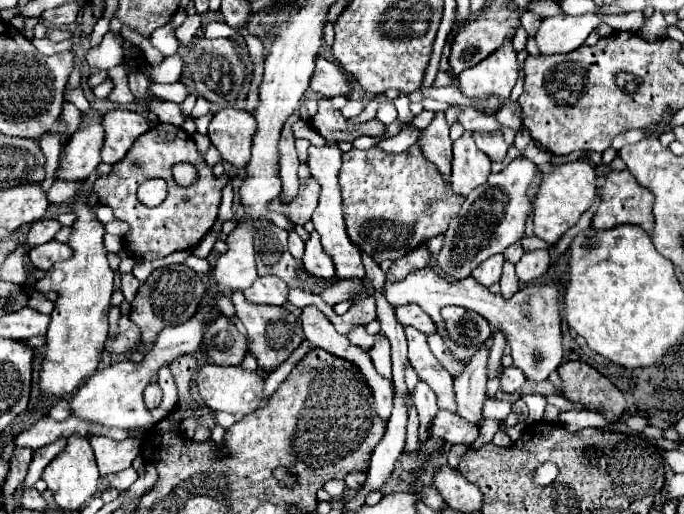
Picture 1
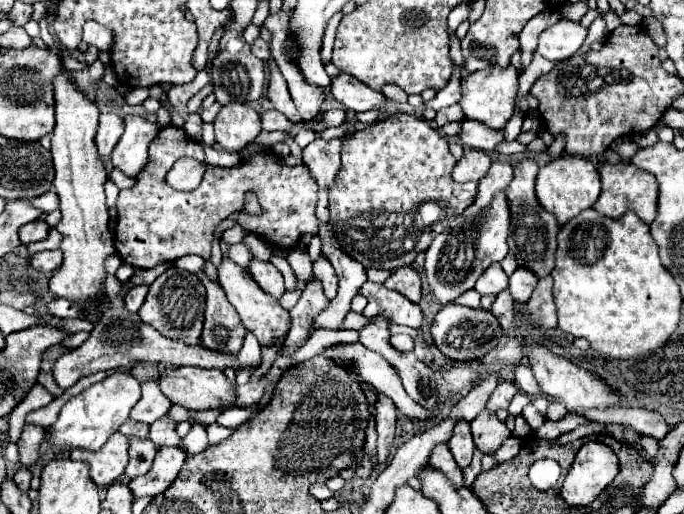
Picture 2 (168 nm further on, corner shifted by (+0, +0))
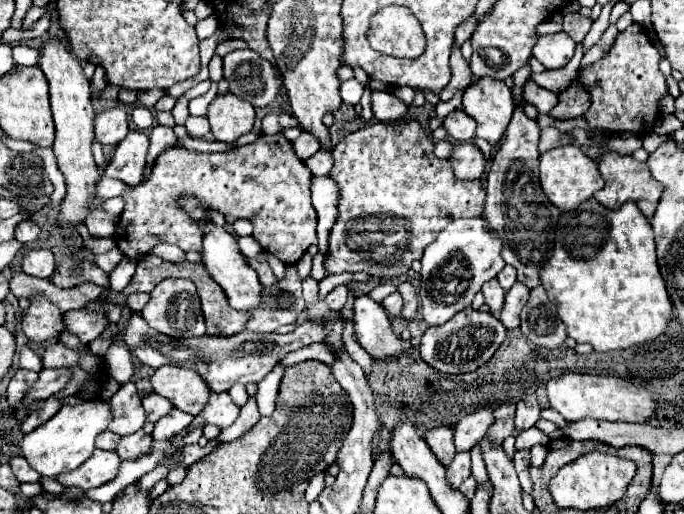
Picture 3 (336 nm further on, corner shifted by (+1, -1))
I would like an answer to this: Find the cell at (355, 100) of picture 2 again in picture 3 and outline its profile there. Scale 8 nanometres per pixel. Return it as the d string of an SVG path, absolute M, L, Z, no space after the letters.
M373 92L373 112L375 120L403 120L409 112L409 106L389 92Z

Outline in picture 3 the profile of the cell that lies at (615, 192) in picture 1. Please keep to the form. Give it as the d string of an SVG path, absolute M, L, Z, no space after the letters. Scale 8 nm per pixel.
M605 150L605 152L601 154L601 160L599 160L599 172L601 172L603 180L605 180L605 186L603 186L599 192L595 192L595 198L597 198L603 206L607 206L607 208L611 208L611 210L617 210L623 202L635 200L637 206L639 206L639 210L641 210L647 218L653 218L655 208L657 208L659 198L661 198L661 192L663 192L663 184L659 184L657 180L653 180L653 176L651 176L651 172L649 172L649 168L647 168L645 162L637 162L637 160L635 160L633 156L629 156L629 154L621 156L621 154L617 154L617 152Z

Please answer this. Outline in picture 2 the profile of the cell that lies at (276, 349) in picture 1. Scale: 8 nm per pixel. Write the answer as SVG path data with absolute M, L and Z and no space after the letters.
M228 257L222 259L220 267L218 267L218 281L220 287L226 291L228 301L234 305L234 309L240 315L242 325L256 335L258 343L262 347L270 347L270 345L280 345L284 341L284 337L290 331L290 315L286 309L282 309L282 305L278 303L278 299L266 295L264 291L260 291L260 287L254 283L254 279L250 277L250 273L244 273L240 265L232 263Z

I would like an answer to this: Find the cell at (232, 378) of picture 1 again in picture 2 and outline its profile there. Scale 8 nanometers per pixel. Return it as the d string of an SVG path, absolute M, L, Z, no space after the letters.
M178 367L168 369L158 379L162 393L176 405L182 405L190 411L204 411L204 409L230 409L234 407L236 399L236 387L230 383L230 379L222 371L214 369L200 369L200 367Z

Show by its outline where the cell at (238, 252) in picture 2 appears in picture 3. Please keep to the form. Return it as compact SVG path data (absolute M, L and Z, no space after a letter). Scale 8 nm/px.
M245 236L245 238L239 238L239 248L241 248L241 254L245 258L251 258L253 254L257 254L261 250L261 246L257 244L257 240L253 236Z

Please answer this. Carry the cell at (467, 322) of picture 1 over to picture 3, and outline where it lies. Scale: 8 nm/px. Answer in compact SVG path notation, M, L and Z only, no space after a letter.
M463 310L463 312L457 312L449 322L441 326L433 326L423 334L419 356L423 362L427 362L431 368L435 368L441 374L455 376L455 374L475 372L479 366L491 360L491 356L501 346L505 336L507 336L505 326L489 312Z

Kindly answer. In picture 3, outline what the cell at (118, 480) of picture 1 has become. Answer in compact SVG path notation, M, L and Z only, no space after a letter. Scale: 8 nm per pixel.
M139 430L139 432L133 432L129 436L123 436L119 440L115 452L119 454L121 460L137 460L149 452L151 442L153 442L153 438L147 436L143 430Z

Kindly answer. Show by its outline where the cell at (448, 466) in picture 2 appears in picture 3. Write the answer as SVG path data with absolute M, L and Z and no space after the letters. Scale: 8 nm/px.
M435 426L435 428L427 430L425 442L429 444L429 448L433 450L433 454L437 456L437 460L443 466L449 466L451 464L451 460L455 456L453 430L451 430L451 426Z

